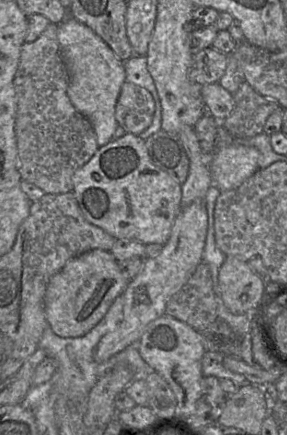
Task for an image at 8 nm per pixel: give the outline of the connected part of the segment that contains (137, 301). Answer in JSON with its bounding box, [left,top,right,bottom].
[94,198,207,363]

